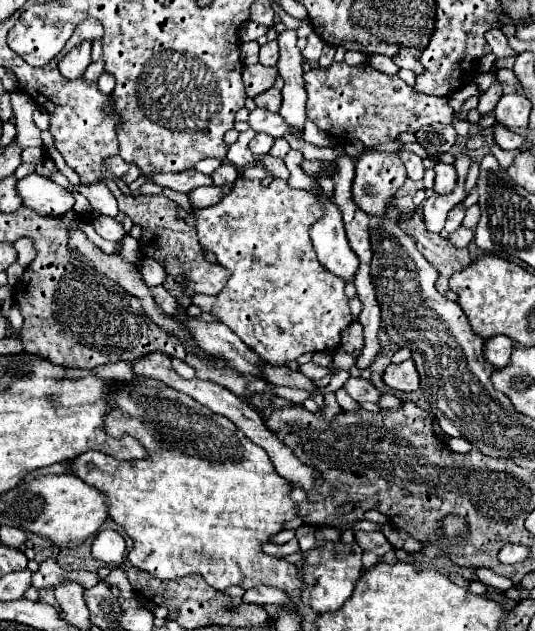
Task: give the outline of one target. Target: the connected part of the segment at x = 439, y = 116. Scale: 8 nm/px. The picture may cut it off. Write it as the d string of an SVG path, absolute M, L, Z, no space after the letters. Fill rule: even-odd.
M333 63L327 69L313 67L303 75L303 79L309 95L307 117L339 143L359 139L365 147L373 147L393 141L403 131L415 133L417 129L437 121L453 121L453 109L449 107L447 97L417 93L397 75L385 75L375 71L371 65L351 67L347 63Z

